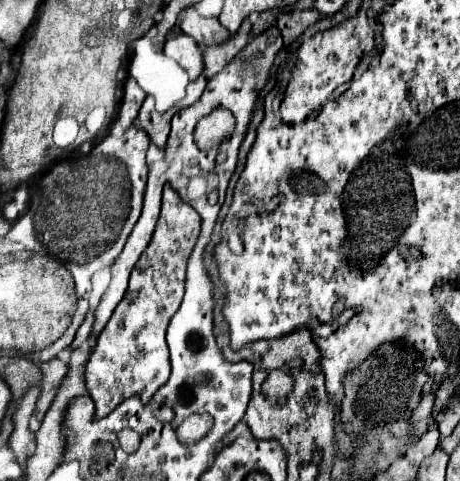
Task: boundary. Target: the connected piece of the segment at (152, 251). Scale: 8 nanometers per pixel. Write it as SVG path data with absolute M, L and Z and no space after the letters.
M167 183L163 187L163 205L153 237L131 271L129 291L137 291L137 297L123 299L117 305L107 327L97 337L91 359L85 367L87 393L95 401L95 419L107 417L119 403L133 395L147 405L155 391L167 383L169 361L165 329L181 305L185 267L197 241L199 227L199 213L181 201L177 191Z

